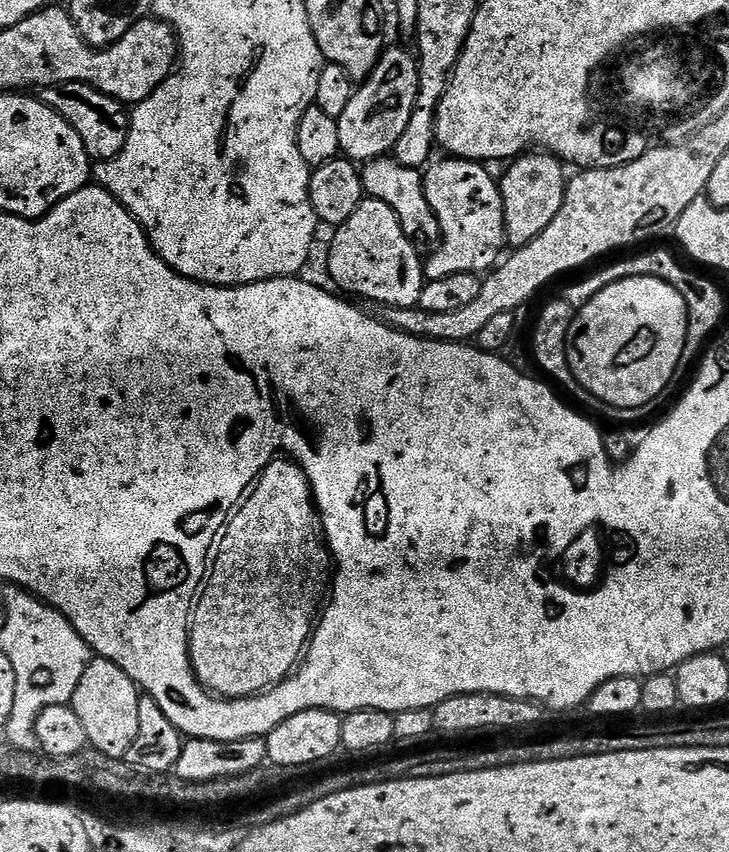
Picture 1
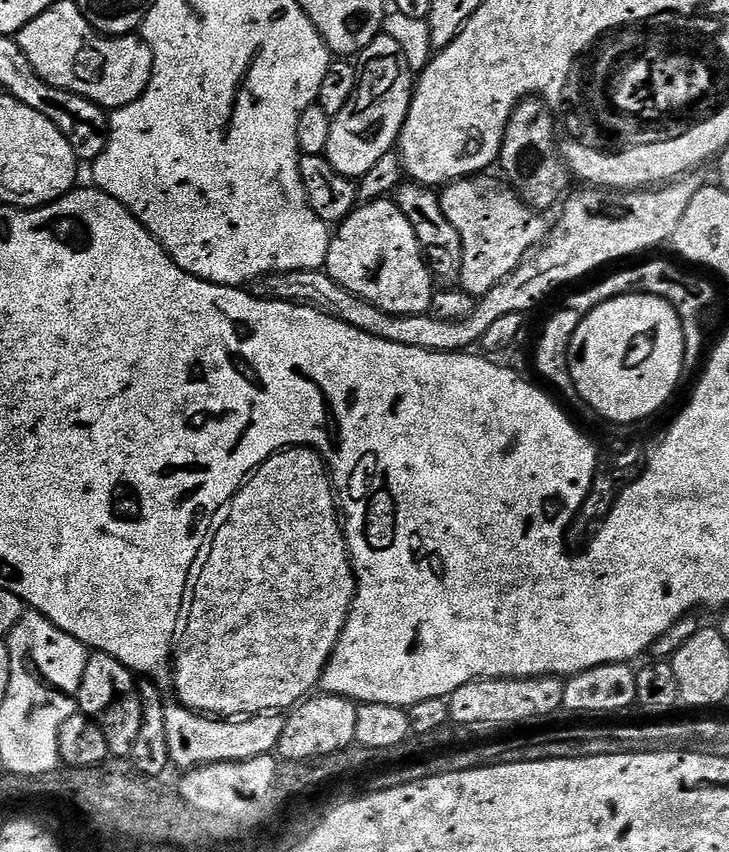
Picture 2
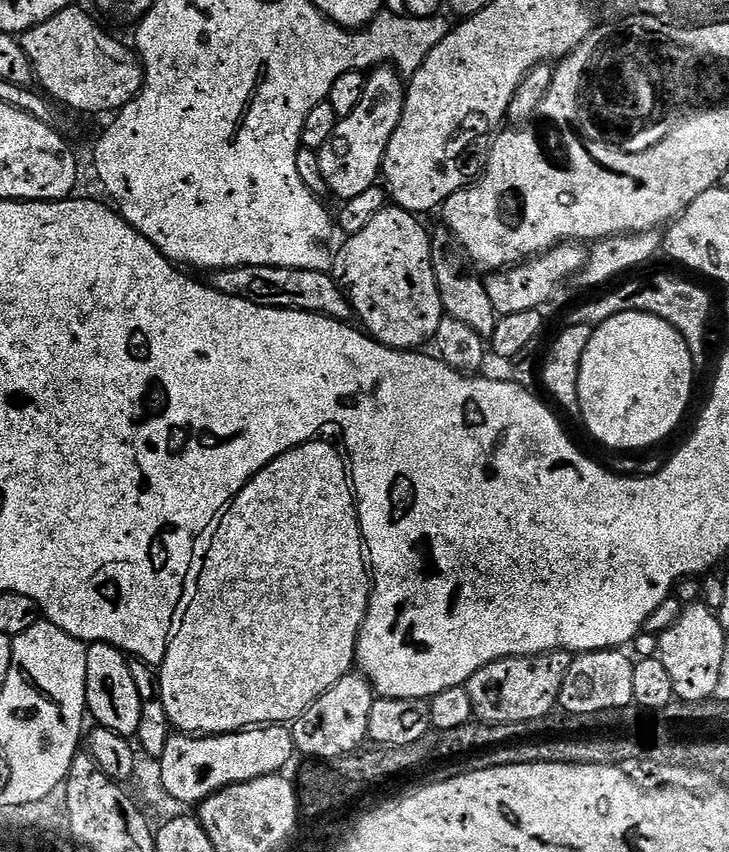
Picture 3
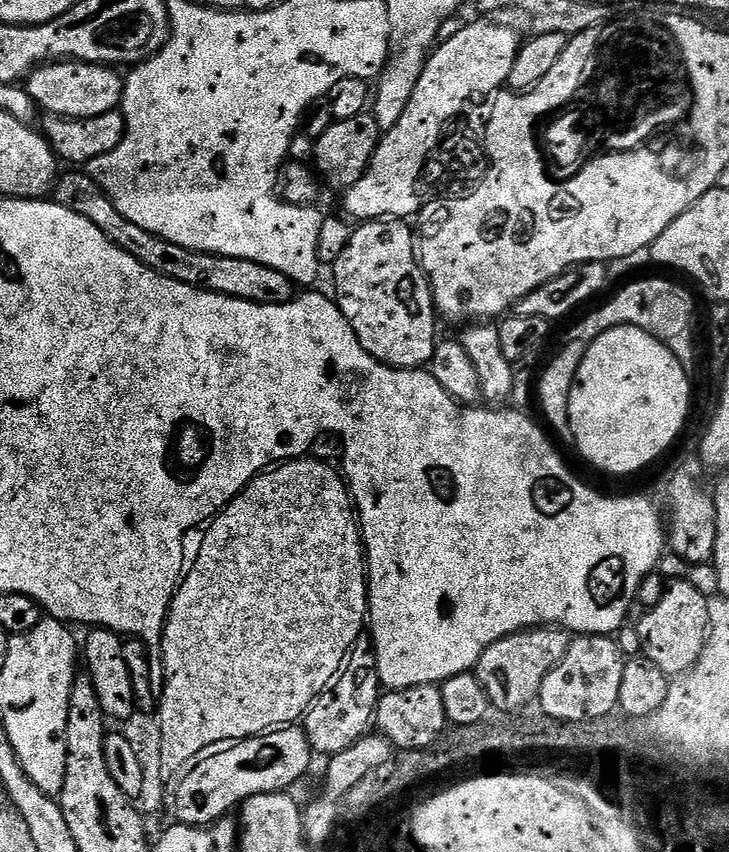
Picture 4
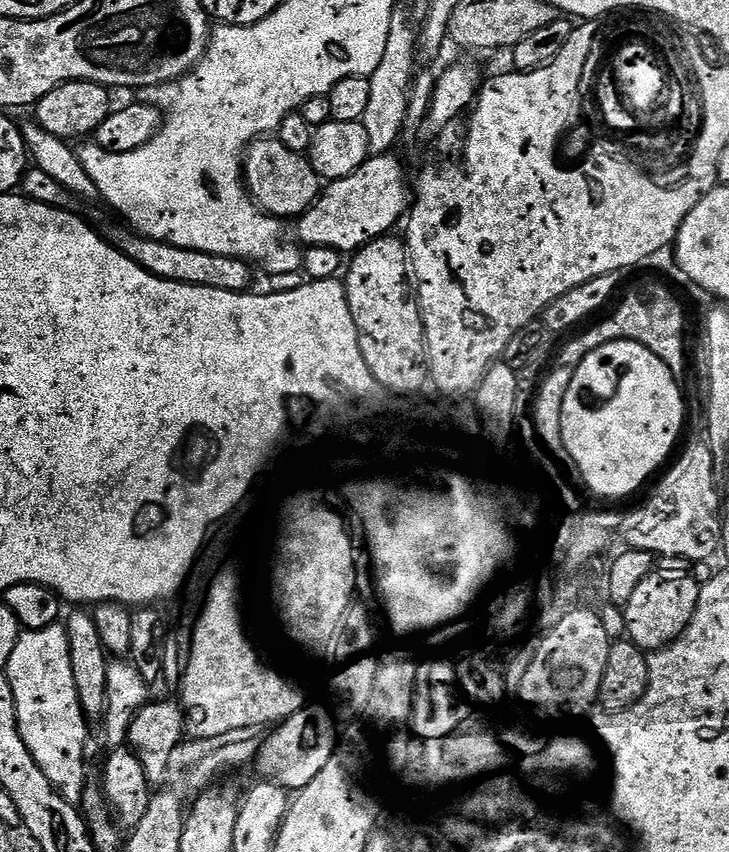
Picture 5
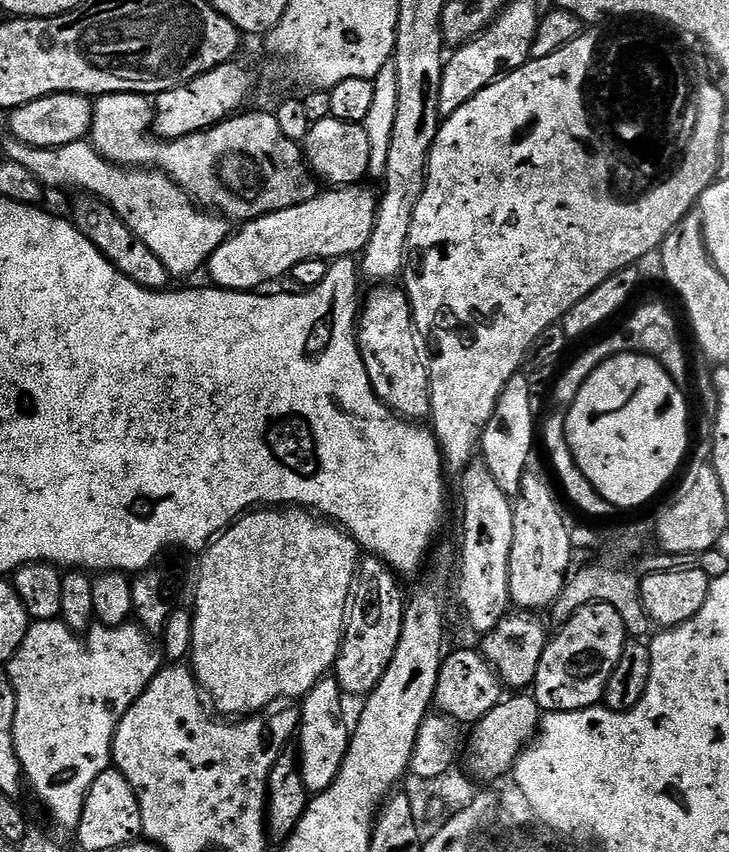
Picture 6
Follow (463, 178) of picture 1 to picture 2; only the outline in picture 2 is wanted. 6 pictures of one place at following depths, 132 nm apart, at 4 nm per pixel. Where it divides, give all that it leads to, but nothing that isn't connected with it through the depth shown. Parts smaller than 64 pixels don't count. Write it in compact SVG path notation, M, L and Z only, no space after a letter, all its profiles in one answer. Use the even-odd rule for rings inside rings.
M477 174L445 184L438 192L442 214L446 214L450 226L458 230L458 238L462 238L458 284L473 298L485 296L508 279L529 253L548 239L550 231L549 221L544 221L539 211L528 207L516 195L515 188L500 180L495 180L492 174Z

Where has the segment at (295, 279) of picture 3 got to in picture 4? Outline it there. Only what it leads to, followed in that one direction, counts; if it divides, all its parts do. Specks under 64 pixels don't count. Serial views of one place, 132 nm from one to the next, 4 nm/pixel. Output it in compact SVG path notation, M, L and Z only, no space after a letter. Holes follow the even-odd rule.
M68 170L65 176L63 173L54 185L55 192L55 203L66 206L68 212L82 214L82 218L90 221L92 227L97 228L110 244L116 244L122 251L128 252L132 259L137 260L141 266L154 270L157 276L170 278L173 284L194 286L201 292L213 292L230 300L245 300L253 306L283 306L286 302L297 299L297 285L293 284L289 276L270 266L262 266L258 262L250 262L246 258L230 258L209 252L186 250L186 246L174 246L174 242L166 242L162 238L158 238L158 234L150 234L150 230L142 230L142 226L134 226L134 222L126 219L118 210L118 206L114 206L114 202L110 202L110 198L100 189L98 182L94 182L94 178L88 175L87 171Z

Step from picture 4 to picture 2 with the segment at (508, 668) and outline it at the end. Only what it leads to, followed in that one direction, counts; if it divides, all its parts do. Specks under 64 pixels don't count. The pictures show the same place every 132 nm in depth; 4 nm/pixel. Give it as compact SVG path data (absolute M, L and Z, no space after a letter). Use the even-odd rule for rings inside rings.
M531 676L517 680L475 680L458 686L447 697L448 718L453 724L475 729L476 724L489 724L504 728L507 724L528 724L531 720L544 720L563 709L564 680L559 676Z

